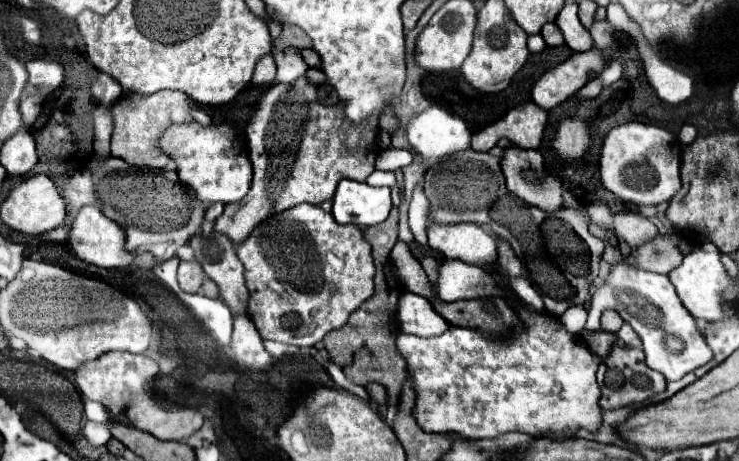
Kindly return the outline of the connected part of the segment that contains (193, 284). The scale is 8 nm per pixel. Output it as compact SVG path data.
M181 261L179 271L177 271L177 279L179 279L179 285L183 291L197 293L203 285L205 273L197 261Z

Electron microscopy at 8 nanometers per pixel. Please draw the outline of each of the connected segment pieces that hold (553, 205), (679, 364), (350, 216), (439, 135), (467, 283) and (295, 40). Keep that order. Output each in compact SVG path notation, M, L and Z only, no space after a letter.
M507 147L501 157L501 171L505 175L507 189L525 203L537 205L543 211L555 211L561 207L559 185L541 185L545 183L545 167L537 149Z
M629 261L615 263L605 283L601 283L599 287L593 287L589 319L585 329L599 331L601 313L607 309L617 311L623 317L623 321L629 321L629 325L637 331L637 335L643 341L647 365L663 373L667 381L677 381L683 375L691 373L693 369L713 359L713 353L707 347L701 331L697 329L695 319L681 305L675 293L675 287L671 285L667 275L659 275L655 271L653 273L643 271L641 267L635 267L635 263L629 263Z
M343 179L333 197L333 217L341 225L371 227L383 223L391 211L389 187L371 187Z
M429 107L409 121L407 139L428 167L433 167L443 157L467 149L471 131L461 117L447 113L443 107Z
M447 261L447 269L441 271L441 279L437 281L435 291L441 301L469 301L497 295L499 289L495 279L483 269L461 261Z
M285 26L280 36L273 41L273 47L284 49L285 47L292 46L298 49L312 48L311 39L306 33L296 26Z

